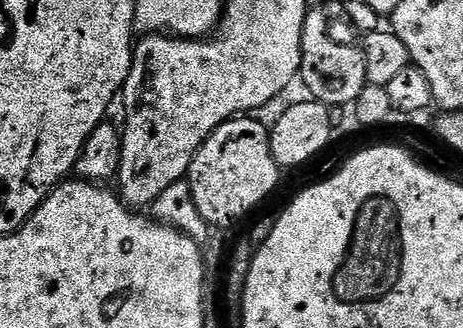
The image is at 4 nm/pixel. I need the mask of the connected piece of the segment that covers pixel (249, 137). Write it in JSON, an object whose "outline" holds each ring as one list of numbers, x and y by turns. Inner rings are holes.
{"outline":[[254,116,231,118,196,152,190,165,188,181,192,200,200,208,200,216,211,227,226,226,254,210,278,186,278,161,272,156,270,130,262,127]]}

